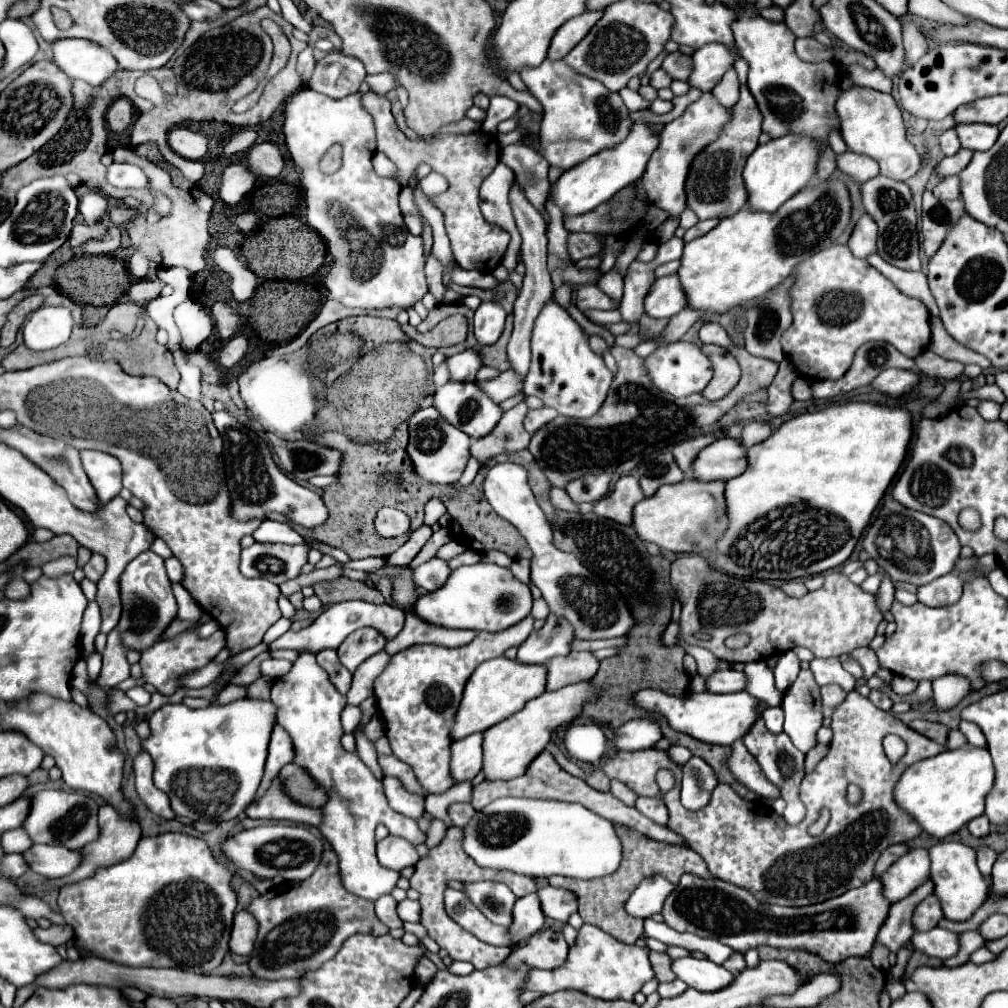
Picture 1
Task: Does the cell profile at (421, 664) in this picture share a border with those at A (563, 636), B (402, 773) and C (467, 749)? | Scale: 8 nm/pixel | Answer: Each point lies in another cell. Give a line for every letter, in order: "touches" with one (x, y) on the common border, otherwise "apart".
A: touches (526, 638)
B: touches (412, 771)
C: touches (449, 763)

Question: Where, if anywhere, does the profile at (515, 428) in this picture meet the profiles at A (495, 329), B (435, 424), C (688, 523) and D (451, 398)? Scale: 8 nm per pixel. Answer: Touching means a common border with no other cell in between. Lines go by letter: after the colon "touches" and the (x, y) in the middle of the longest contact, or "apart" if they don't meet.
A: apart
B: touches (469, 447)
C: apart
D: touches (492, 429)

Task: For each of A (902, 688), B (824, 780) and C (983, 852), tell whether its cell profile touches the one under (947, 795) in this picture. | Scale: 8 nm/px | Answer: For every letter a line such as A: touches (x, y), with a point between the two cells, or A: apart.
A: apart
B: touches (901, 807)
C: apart

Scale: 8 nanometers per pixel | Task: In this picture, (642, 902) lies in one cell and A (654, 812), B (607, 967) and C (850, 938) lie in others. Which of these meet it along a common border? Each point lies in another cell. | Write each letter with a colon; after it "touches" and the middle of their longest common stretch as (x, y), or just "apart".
A: apart
B: apart
C: touches (666, 898)

